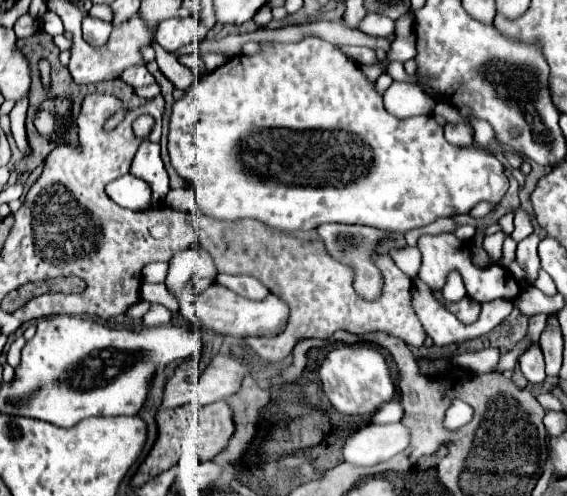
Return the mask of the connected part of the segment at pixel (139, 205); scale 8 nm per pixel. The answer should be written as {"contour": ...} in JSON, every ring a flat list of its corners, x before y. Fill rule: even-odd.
{"contour":[[123,175,123,177,115,179,113,183,109,183,107,195,111,199,115,199,117,205,131,209,131,211,141,211,151,201,149,185,145,181,133,177,133,175]]}

